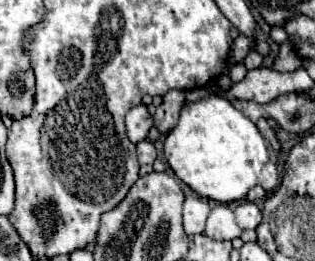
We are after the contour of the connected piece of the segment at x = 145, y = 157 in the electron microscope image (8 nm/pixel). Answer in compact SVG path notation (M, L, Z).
M141 141L137 143L137 155L139 155L139 163L141 165L153 165L157 153L155 153L155 147L151 141Z

